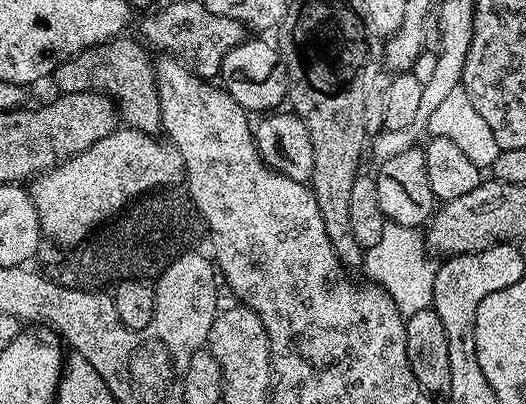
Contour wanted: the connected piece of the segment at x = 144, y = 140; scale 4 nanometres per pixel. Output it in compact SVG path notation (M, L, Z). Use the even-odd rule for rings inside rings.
M120 127L113 134L101 138L101 142L93 142L87 150L69 157L55 167L40 172L30 181L29 191L31 201L39 215L39 227L42 235L51 240L56 240L63 250L70 250L75 245L86 240L86 235L97 222L107 219L111 209L121 204L123 200L133 198L133 194L141 194L141 190L150 188L166 188L179 186L184 183L185 173L183 159L175 145L164 142L154 135L138 132L136 128Z

